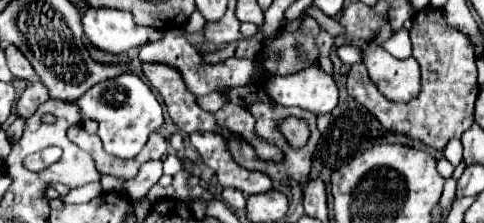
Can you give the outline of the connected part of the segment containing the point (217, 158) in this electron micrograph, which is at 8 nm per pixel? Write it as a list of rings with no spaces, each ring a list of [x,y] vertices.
[[[191,133],[191,145],[201,153],[205,165],[215,171],[223,187],[239,189],[245,195],[265,193],[271,189],[271,179],[267,175],[243,169],[231,159],[225,147],[225,139],[219,133]]]

